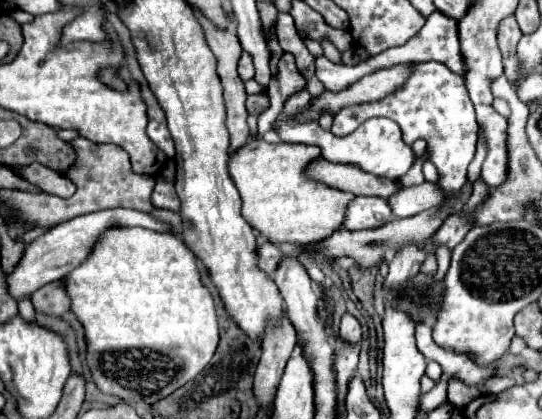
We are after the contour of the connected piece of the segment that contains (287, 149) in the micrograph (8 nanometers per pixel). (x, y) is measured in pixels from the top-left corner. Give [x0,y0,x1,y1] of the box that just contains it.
[227,140,353,246]

